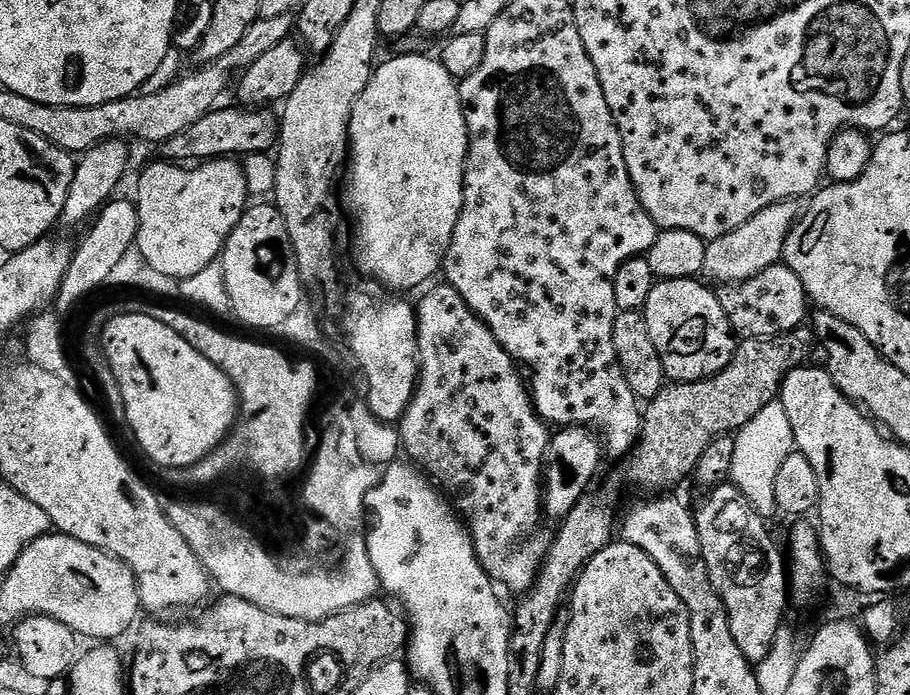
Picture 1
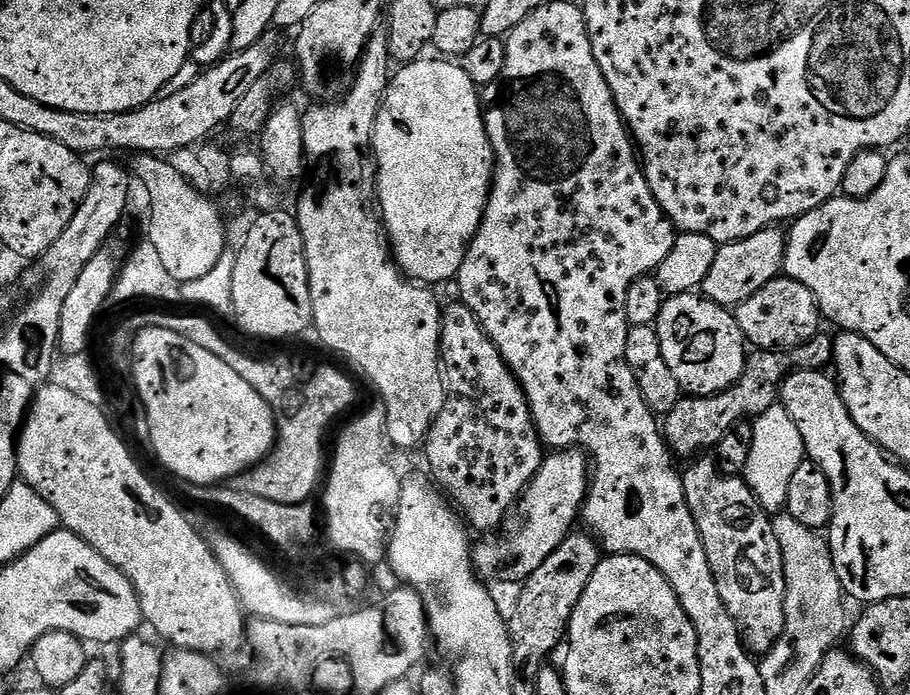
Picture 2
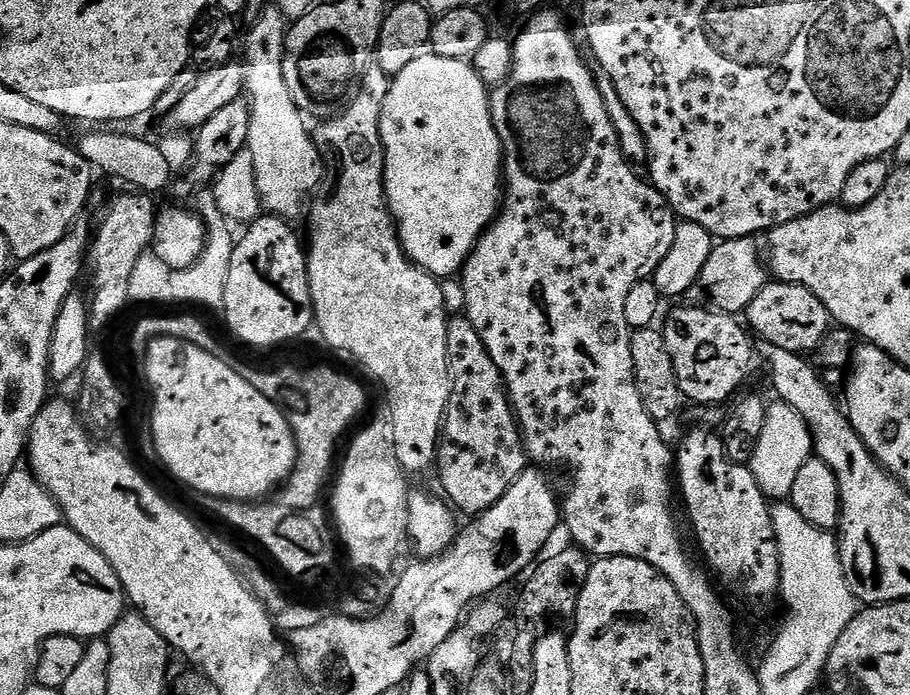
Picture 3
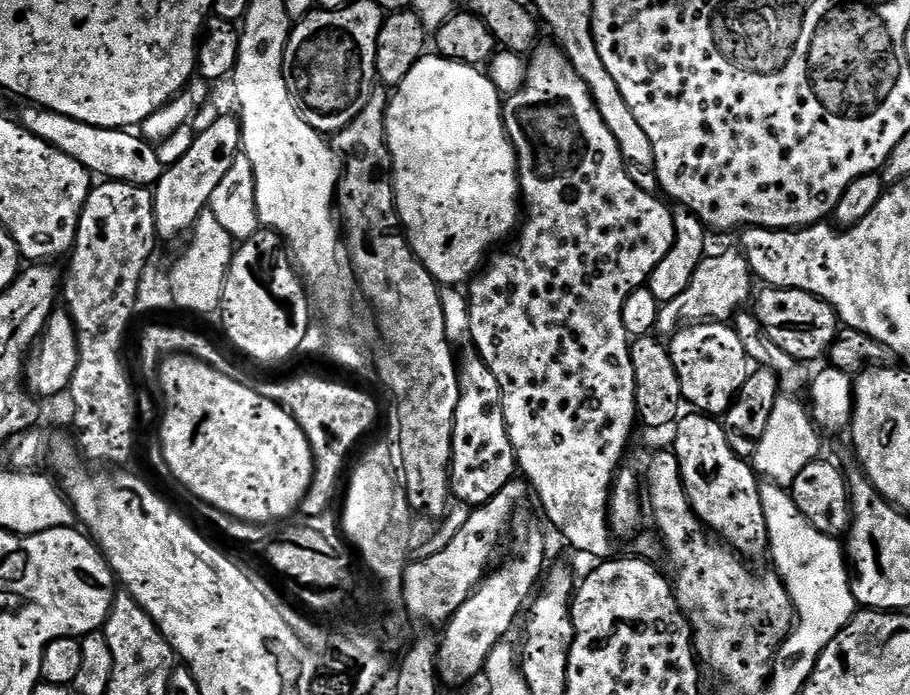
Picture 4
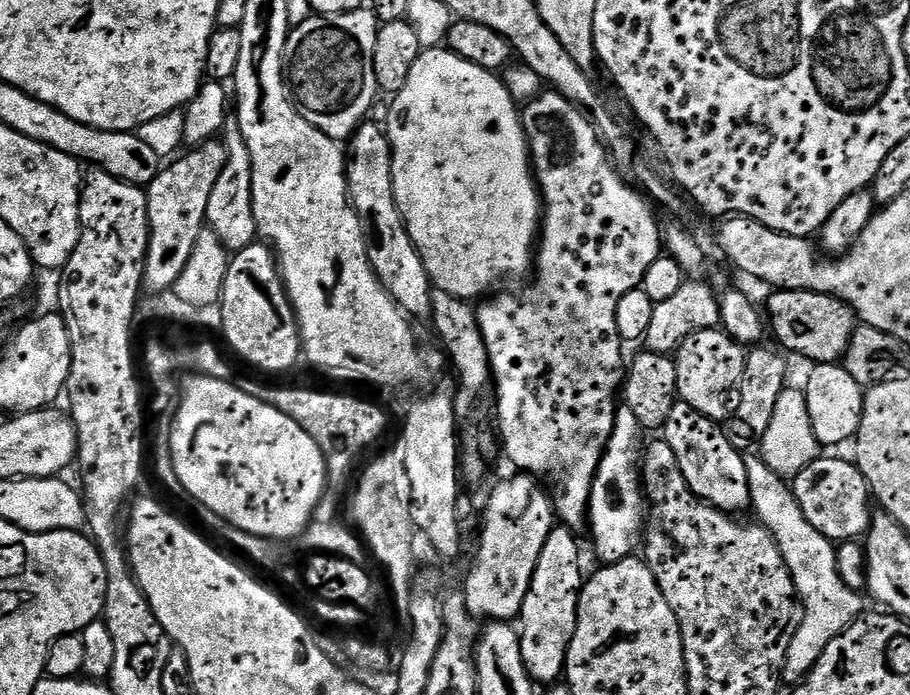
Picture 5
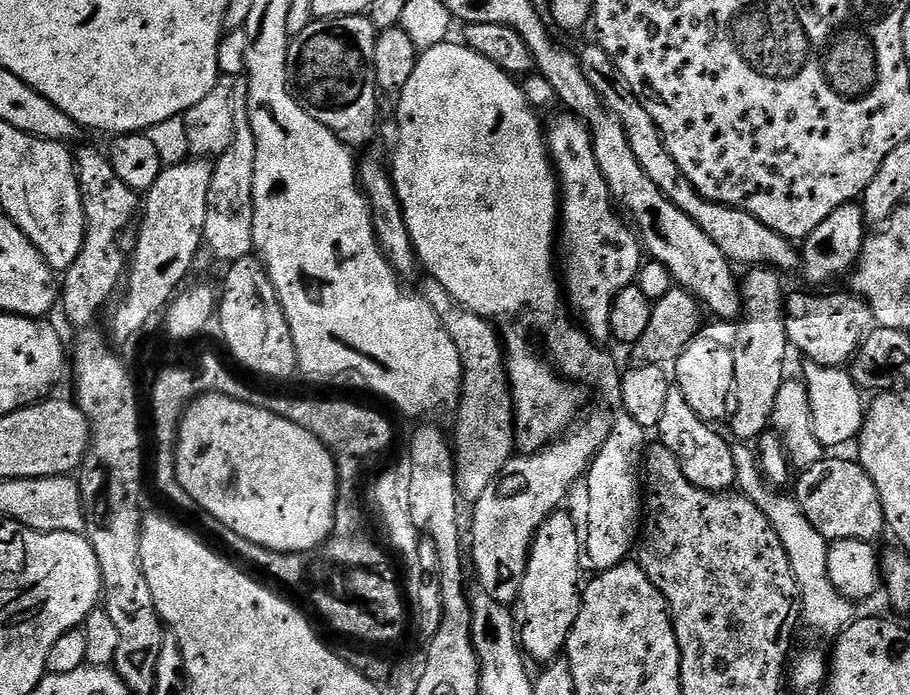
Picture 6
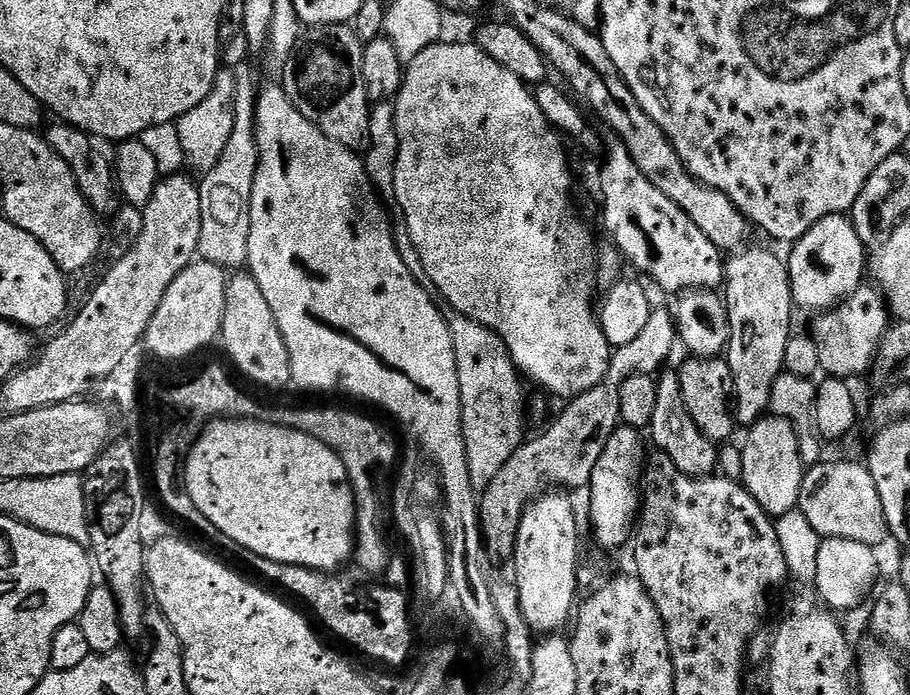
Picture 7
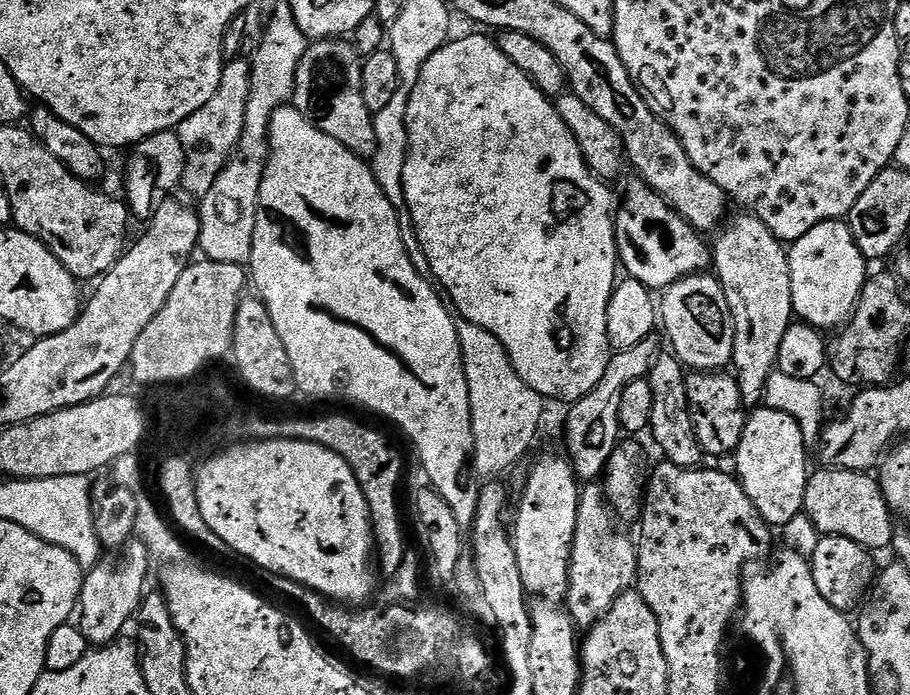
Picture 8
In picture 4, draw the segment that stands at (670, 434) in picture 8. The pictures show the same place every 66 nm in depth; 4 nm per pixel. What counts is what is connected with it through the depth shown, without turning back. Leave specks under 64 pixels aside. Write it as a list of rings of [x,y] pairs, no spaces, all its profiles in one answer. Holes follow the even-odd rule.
[[[695,410],[681,415],[674,425],[674,451],[690,506],[699,520],[741,553],[769,551],[766,515],[762,512],[758,473],[731,448],[719,419]]]

